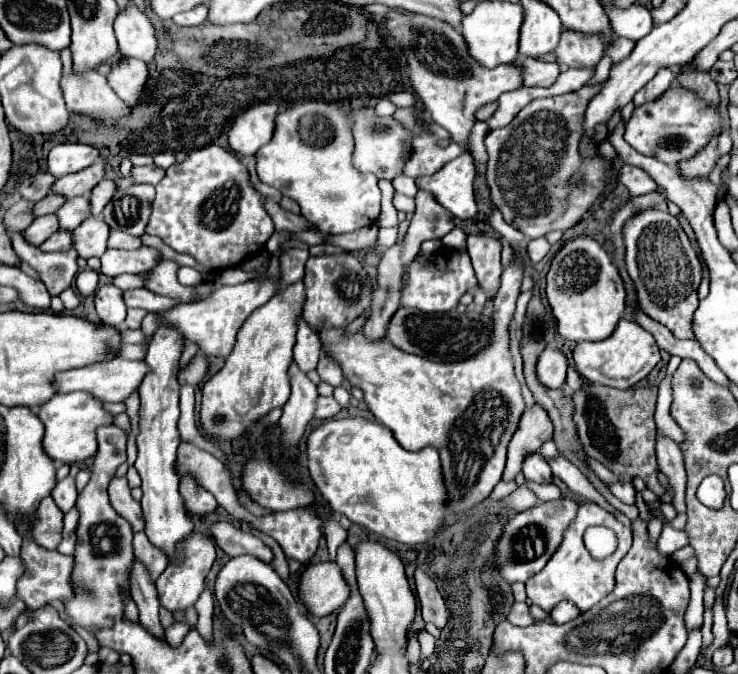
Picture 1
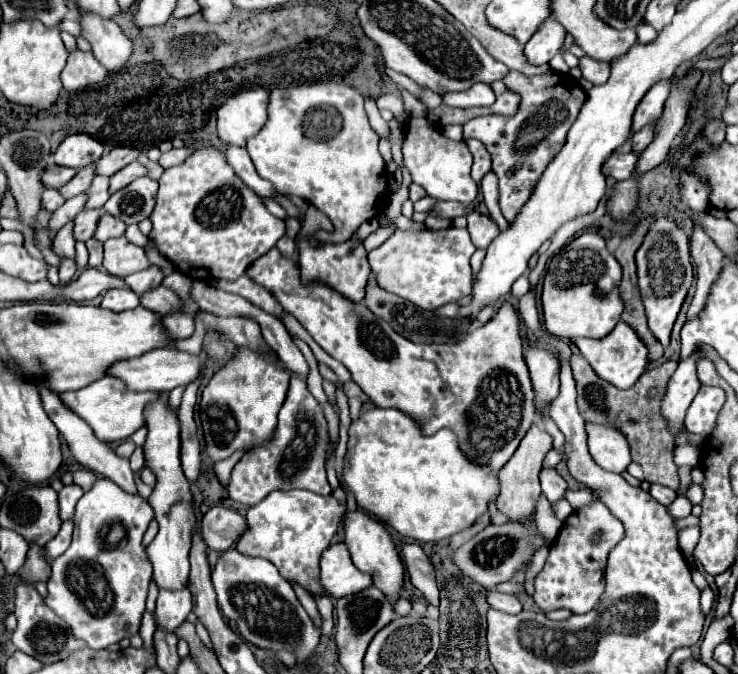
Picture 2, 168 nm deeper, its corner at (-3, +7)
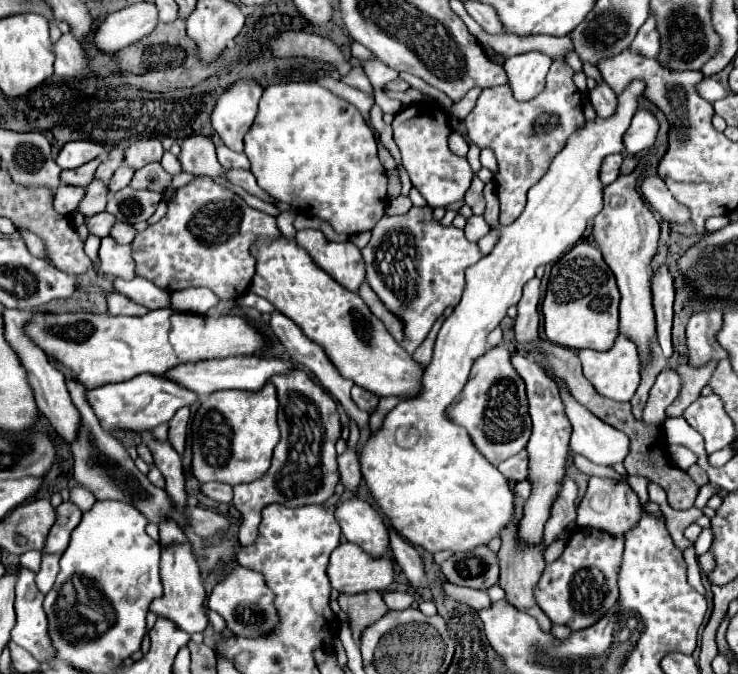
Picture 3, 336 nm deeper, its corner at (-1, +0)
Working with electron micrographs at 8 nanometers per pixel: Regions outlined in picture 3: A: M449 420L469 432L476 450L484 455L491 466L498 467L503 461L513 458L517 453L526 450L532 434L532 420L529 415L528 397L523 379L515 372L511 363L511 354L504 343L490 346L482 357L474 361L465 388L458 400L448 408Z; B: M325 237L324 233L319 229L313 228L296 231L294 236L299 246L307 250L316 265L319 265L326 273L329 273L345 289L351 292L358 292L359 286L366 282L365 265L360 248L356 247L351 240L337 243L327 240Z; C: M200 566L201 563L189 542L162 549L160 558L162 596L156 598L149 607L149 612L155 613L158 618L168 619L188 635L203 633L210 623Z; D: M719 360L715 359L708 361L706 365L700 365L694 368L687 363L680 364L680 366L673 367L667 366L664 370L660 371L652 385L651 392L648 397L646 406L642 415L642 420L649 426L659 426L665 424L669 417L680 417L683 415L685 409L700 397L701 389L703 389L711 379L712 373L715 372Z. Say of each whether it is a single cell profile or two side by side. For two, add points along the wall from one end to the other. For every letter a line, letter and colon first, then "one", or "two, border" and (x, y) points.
A: one
B: one
C: one
D: two, border (675, 367), (674, 369), (681, 380), (681, 388), (665, 410), (667, 418)

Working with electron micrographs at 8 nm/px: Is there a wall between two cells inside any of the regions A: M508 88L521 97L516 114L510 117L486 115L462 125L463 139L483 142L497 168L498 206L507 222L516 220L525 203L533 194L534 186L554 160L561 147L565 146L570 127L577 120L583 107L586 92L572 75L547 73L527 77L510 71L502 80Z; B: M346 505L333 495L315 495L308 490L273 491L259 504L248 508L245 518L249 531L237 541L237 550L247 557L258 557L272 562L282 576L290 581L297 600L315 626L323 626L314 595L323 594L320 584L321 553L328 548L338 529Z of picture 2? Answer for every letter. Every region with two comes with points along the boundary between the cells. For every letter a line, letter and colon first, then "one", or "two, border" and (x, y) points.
A: one
B: two, border (290, 582), (292, 580), (296, 581), (313, 595)

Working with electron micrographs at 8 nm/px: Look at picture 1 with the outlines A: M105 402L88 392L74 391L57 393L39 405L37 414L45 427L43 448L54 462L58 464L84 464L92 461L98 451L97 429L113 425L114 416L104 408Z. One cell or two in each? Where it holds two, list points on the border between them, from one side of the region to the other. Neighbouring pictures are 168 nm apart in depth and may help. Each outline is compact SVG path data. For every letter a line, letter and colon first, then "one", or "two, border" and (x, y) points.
A: one

